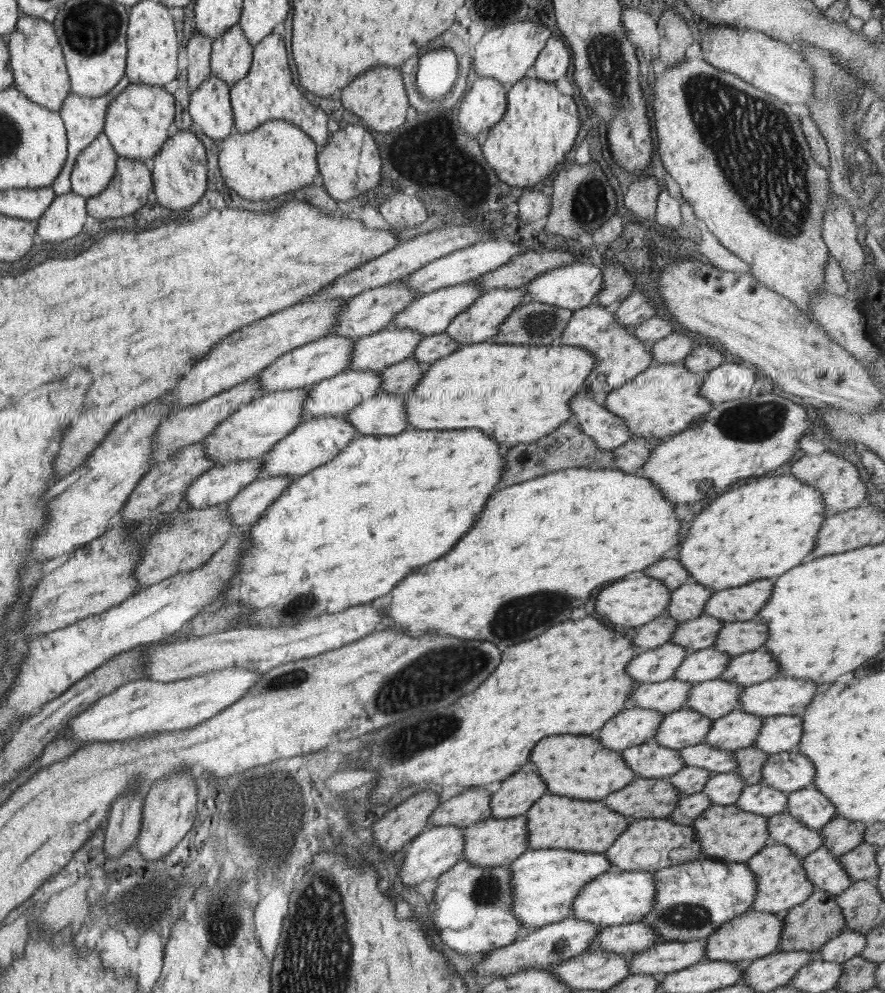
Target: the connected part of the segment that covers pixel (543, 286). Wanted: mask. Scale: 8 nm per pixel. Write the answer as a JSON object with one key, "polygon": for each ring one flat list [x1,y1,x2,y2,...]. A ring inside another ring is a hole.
{"polygon":[[569,263,535,276,534,279,528,280,524,285,521,285,520,288,524,290,528,300,574,311,592,304,593,297,601,288,601,281,602,271,595,268,594,265]]}

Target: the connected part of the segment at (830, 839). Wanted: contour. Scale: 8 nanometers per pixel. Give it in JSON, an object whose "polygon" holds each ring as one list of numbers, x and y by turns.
{"polygon":[[835,816,818,831,824,846,833,856,840,857,862,842,863,822]]}

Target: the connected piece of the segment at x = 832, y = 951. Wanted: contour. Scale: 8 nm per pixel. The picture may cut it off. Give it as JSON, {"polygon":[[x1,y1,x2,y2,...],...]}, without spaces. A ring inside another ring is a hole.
{"polygon":[[844,929,820,947,819,959,842,965,843,962,859,956,863,948,865,948,865,936]]}

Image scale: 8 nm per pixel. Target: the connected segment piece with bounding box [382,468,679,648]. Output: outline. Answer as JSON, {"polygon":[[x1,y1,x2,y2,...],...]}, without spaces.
{"polygon":[[567,468,519,484,513,484,505,490,501,488,501,490,497,490,489,496,489,500,483,506,483,512,479,512,471,530,465,532,465,536,461,536,457,540,457,544,451,548,451,552,443,554,441,558,437,558,429,564,423,564,423,566,415,568,413,572,409,572,405,578,395,583,395,586,389,591,389,602,382,608,382,612,387,618,382,623,382,627,402,628,402,630,408,632,409,636,420,636,425,632,437,632,437,634,449,634,449,636,455,636,455,638,479,640,479,642,485,642,485,636,487,636,487,640,495,642,499,648,507,648,511,644,531,640,533,636,541,634,549,626,555,626,555,624,563,622,567,618,567,612,571,612,579,604,585,604,589,600,589,596,595,594,597,588,601,588,603,584,619,580,625,574,639,572,639,570,647,568,647,564,657,562,663,552,667,552,671,546,677,544,675,534,679,532,679,524,675,520,673,506,667,504,667,500,663,500,663,498,665,498,663,494,660,494,660,490,650,480,641,477,636,472,623,473,623,471,616,469,593,471,583,468]]}

